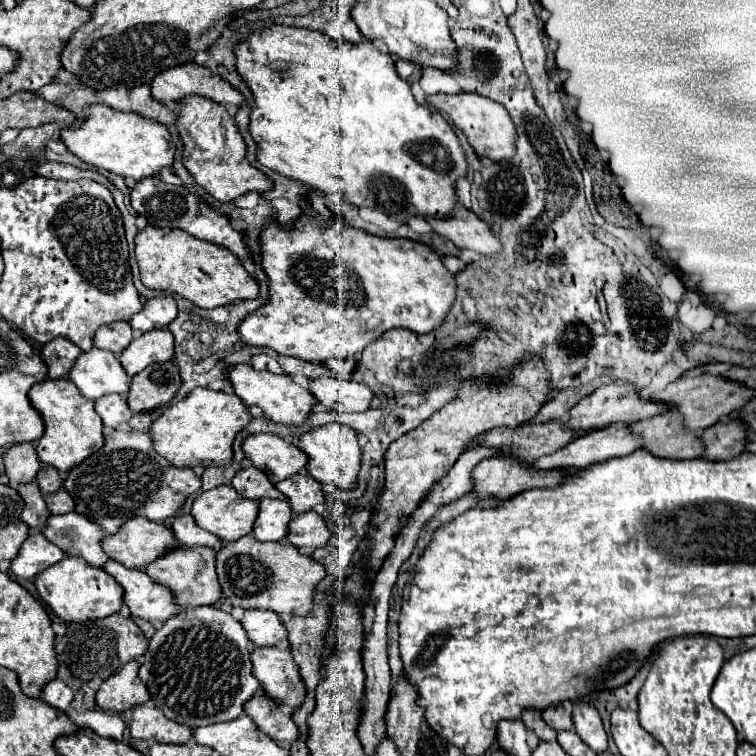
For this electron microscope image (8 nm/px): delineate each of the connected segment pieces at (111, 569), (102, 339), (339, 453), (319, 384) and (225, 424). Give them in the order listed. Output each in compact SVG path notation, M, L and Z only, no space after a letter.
M107 561L103 569L123 587L125 605L131 609L133 617L141 617L151 623L163 623L181 611L173 601L171 589L153 583L145 571L127 569L117 561Z
M117 321L117 323L105 325L93 337L95 347L111 351L111 353L115 353L115 357L119 357L131 341L133 341L133 331L127 321Z
M329 423L305 433L299 439L301 451L309 457L309 475L319 483L331 483L339 489L353 489L357 483L359 467L361 467L361 447L357 443L357 433L341 423Z
M319 377L311 381L311 393L319 403L345 413L365 413L375 399L375 393L367 385L337 377Z
M197 387L183 401L169 405L165 413L153 421L149 435L155 451L175 467L195 467L199 463L227 467L233 463L233 441L251 419L249 407L245 407L237 395Z

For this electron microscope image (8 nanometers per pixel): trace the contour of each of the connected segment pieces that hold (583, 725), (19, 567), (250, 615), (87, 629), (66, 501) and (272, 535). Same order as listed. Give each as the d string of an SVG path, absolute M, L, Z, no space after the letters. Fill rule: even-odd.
M577 701L573 705L573 725L583 743L597 755L607 751L607 733L603 729L601 717L591 703Z
M33 533L21 545L19 555L13 559L11 573L17 579L35 579L41 571L55 565L63 557L65 557L65 553L57 545L47 541L45 535Z
M259 609L245 611L241 625L255 647L273 647L279 641L287 639L287 629L281 617L273 611L259 611Z
M121 613L109 615L105 619L95 621L83 621L83 623L71 623L67 635L63 635L57 645L57 659L65 663L75 677L81 681L91 681L93 677L107 679L111 677L121 665L141 657L147 651L147 639L143 631L133 623L133 619L123 617Z
M65 489L53 493L53 495L43 495L45 503L47 503L47 509L53 513L53 515L63 515L63 513L71 513L75 509L75 503L73 499L69 497L69 493Z
M263 499L259 501L259 515L253 527L257 541L283 541L289 531L291 509L287 501Z

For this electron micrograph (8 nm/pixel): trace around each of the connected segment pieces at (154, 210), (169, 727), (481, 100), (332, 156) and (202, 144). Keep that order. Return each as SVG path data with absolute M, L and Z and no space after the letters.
M147 177L131 191L131 207L155 227L185 225L185 205L189 205L185 197L175 195L159 177Z
M153 705L133 707L133 721L129 725L133 739L143 739L149 743L185 744L191 738L191 729L169 721Z
M461 93L461 95L443 95L439 97L437 105L443 113L451 117L451 121L467 135L471 147L479 157L489 157L491 161L503 161L511 159L517 151L517 129L513 125L513 119L509 117L507 109L487 97L473 95L473 93Z
M275 25L275 27L263 29L263 31L255 31L249 39L241 41L235 47L235 57L237 57L237 71L251 87L253 99L255 99L255 107L251 111L249 131L251 131L253 139L257 141L257 147L259 147L257 159L261 165L265 165L265 167L269 167L269 169L273 169L289 179L295 179L303 185L309 185L311 189L319 189L319 191L329 193L329 195L341 193L347 197L349 205L353 205L357 209L369 207L369 209L381 211L381 213L397 219L399 223L407 223L407 219L415 217L415 215L435 217L435 219L443 219L443 217L453 215L453 209L459 201L459 197L455 193L455 183L459 177L467 177L465 151L463 151L455 131L451 129L451 125L439 113L433 113L415 101L415 97L411 93L411 85L397 75L395 63L387 53L383 53L381 49L377 49L369 41L353 45L353 43L345 43L345 41L335 41L319 31Z
M195 95L185 97L185 101L179 105L181 113L177 127L185 145L183 165L209 195L213 195L219 203L231 203L249 191L265 193L273 189L273 181L247 161L245 141L235 125L235 119L225 111L223 105Z

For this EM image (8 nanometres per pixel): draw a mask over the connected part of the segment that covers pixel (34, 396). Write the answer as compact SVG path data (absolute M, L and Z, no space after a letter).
M45 379L31 387L29 399L45 421L45 435L37 441L37 455L45 465L69 473L73 465L81 465L103 445L103 423L93 409L93 401L85 399L69 379Z

